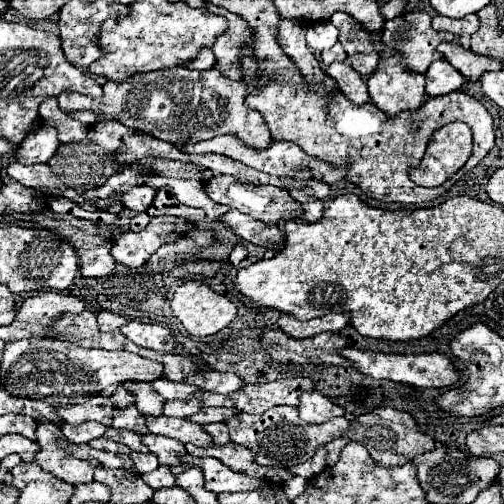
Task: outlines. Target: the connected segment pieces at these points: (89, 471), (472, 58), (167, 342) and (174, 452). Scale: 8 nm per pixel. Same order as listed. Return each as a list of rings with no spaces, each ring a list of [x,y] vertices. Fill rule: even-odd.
[[[47,443],[37,453],[35,461],[41,465],[43,471],[53,473],[55,477],[63,479],[65,483],[79,485],[79,483],[91,483],[93,471],[99,467],[97,461],[81,461],[73,455],[65,453],[65,449],[57,443]]]
[[[441,43],[439,47],[439,53],[449,61],[453,63],[453,67],[457,67],[457,71],[461,75],[465,75],[471,83],[479,81],[479,77],[485,73],[485,71],[499,71],[501,69],[501,61],[497,59],[489,59],[485,55],[477,55],[475,51],[463,47],[463,45],[457,45],[457,43]]]
[[[131,319],[127,325],[121,327],[121,333],[127,339],[131,339],[135,345],[155,349],[161,353],[169,353],[175,347],[175,339],[169,333],[169,329],[159,323],[143,323],[143,321]]]
[[[143,435],[143,443],[149,447],[153,455],[157,455],[161,465],[179,465],[179,453],[185,453],[185,445],[169,439],[169,437],[157,437],[157,435]]]

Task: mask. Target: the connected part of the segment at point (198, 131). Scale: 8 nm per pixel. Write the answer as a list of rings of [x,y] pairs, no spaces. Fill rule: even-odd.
[[[183,67],[149,71],[145,75],[131,75],[131,79],[125,79],[125,83],[107,81],[103,89],[105,93],[101,101],[65,91],[59,95],[59,107],[63,111],[97,109],[101,111],[101,119],[117,119],[127,127],[139,129],[155,139],[169,141],[175,145],[187,141],[211,139],[223,133],[233,133],[245,145],[255,149],[269,145],[269,139],[259,139],[259,129],[245,129],[243,119],[243,101],[247,95],[245,83],[229,81],[227,77],[219,75],[215,67],[207,71],[189,71]]]

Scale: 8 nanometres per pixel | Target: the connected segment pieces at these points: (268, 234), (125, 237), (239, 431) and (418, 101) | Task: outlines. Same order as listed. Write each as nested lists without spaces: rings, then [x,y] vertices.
[[[235,209],[221,215],[221,225],[225,225],[229,231],[233,231],[241,241],[251,241],[251,243],[267,247],[267,249],[277,249],[285,239],[283,231],[279,231],[279,227],[269,227],[263,221],[251,219],[249,215],[235,211]]]
[[[155,217],[143,231],[127,231],[115,237],[113,259],[127,267],[141,267],[161,245],[181,239],[193,223],[179,217]]]
[[[285,405],[271,407],[263,415],[247,415],[239,411],[237,415],[227,418],[224,423],[229,427],[230,434],[235,434],[231,441],[245,445],[257,453],[255,463],[275,465],[275,467],[285,467],[285,469],[307,461],[309,457],[313,457],[319,445],[341,437],[349,429],[349,421],[345,417],[335,417],[321,425],[307,425],[305,421],[299,419],[297,407],[285,407]]]
[[[377,41],[377,51],[383,57],[383,63],[367,81],[371,101],[389,115],[399,115],[413,109],[419,111],[429,99],[425,91],[425,75],[409,73],[401,65],[399,57],[387,51],[381,41]]]

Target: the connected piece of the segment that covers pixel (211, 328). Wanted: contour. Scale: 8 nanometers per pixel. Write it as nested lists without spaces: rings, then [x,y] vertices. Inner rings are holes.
[[[185,281],[179,285],[171,309],[187,333],[195,337],[207,337],[221,331],[237,313],[235,303],[199,281]]]

